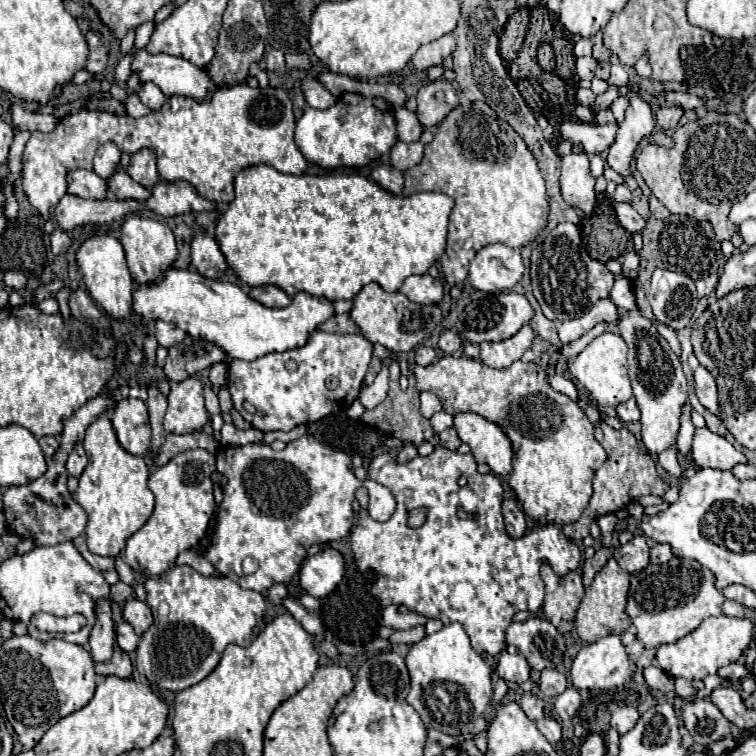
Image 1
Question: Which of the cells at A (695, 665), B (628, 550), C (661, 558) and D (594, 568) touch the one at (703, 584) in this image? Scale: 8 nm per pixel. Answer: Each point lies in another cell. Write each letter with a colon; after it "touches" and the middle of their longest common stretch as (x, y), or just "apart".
A: touches (689, 632)
B: touches (640, 570)
C: touches (662, 564)
D: touches (626, 601)

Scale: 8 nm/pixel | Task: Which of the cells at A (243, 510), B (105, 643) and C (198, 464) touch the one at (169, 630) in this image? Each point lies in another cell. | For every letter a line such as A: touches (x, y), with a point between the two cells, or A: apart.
A: touches (239, 584)
B: apart
C: touches (159, 575)

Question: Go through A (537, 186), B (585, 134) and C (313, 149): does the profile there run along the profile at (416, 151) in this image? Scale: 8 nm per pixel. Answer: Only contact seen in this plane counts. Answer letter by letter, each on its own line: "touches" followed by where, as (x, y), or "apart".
A: touches (419, 163)
B: apart
C: touches (391, 148)

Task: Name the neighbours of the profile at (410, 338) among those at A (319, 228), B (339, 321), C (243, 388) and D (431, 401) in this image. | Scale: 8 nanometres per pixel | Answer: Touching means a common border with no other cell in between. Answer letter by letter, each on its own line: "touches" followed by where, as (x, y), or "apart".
A: touches (379, 286)
B: touches (354, 323)
C: touches (366, 339)
D: apart

